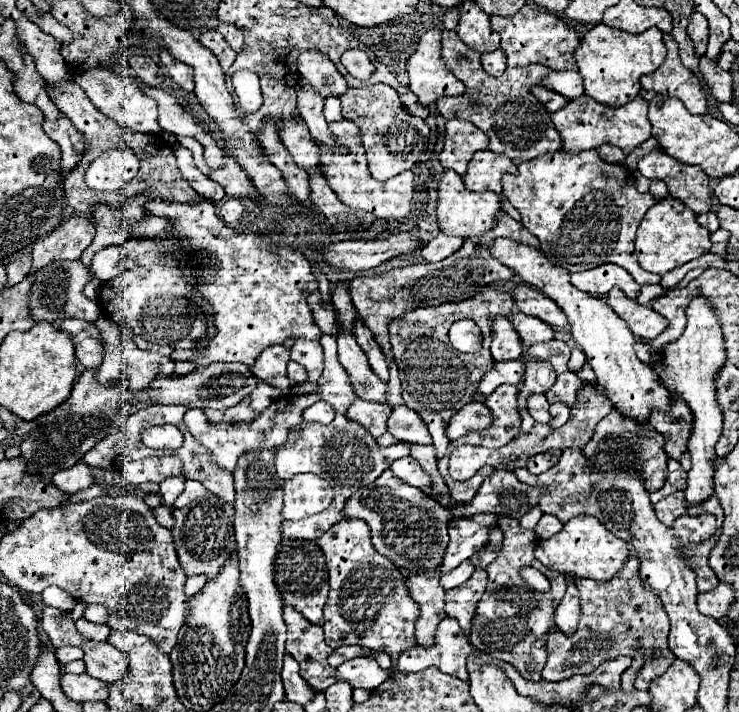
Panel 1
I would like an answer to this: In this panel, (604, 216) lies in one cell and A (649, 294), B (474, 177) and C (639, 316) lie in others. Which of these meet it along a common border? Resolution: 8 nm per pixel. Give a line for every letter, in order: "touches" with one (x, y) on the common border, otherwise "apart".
A: touches (649, 284)
B: touches (506, 173)
C: apart

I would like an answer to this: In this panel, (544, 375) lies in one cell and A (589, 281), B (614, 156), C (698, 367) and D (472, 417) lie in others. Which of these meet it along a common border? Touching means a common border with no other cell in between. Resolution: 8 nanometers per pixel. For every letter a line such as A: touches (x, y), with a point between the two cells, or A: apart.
A: apart
B: apart
C: apart
D: apart

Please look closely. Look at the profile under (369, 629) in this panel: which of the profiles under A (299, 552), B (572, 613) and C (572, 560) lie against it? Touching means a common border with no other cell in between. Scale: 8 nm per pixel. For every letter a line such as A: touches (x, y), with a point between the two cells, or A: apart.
A: touches (328, 580)
B: apart
C: apart

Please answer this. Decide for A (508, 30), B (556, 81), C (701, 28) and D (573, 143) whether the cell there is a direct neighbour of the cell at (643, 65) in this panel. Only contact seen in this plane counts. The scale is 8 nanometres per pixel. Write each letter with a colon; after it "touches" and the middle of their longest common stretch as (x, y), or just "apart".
A: touches (573, 55)
B: touches (582, 80)
C: apart
D: touches (607, 104)

